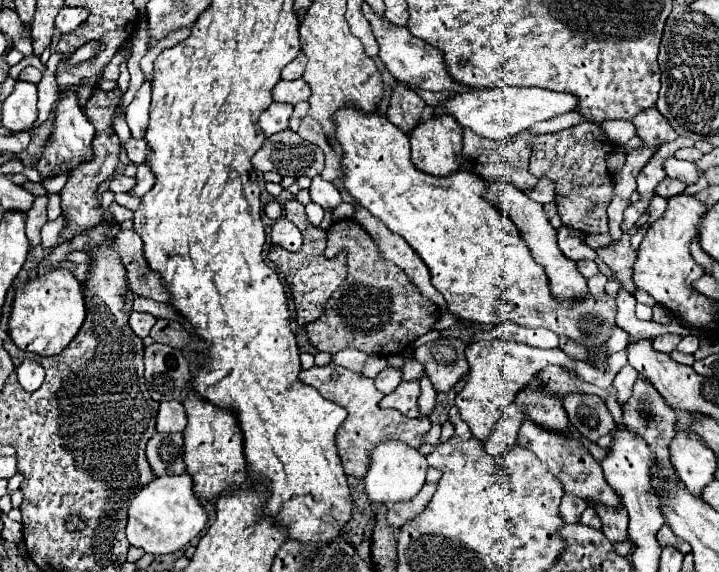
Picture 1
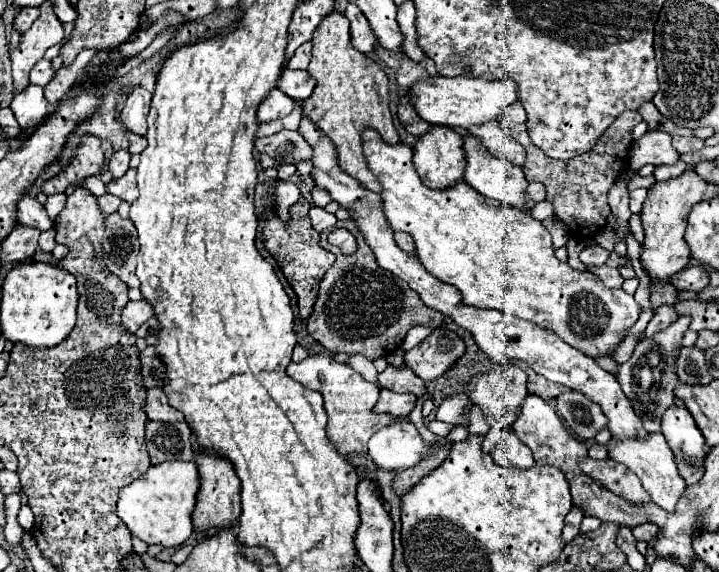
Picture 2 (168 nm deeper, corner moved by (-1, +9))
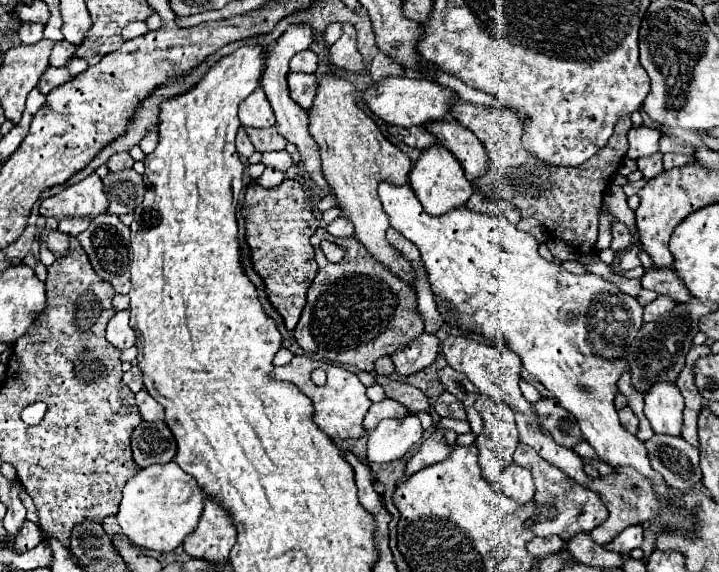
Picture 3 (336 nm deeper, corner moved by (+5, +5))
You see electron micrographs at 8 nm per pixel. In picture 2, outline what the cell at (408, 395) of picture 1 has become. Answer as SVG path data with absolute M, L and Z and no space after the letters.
M382 389L374 413L390 413L394 417L406 417L414 409L416 401L418 397L412 393L394 393L390 389Z

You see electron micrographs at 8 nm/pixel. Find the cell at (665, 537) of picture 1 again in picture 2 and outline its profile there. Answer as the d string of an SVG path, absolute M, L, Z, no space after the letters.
M644 523L644 525L638 525L638 527L632 527L632 535L636 535L638 541L654 541L656 535L658 535L658 527Z

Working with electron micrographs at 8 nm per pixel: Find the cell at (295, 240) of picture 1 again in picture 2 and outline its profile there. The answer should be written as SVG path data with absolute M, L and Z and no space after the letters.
M279 178L275 181L273 194L276 203L276 213L282 217L282 221L288 221L290 219L289 208L300 198L300 189L294 183L290 183L290 181L282 181Z

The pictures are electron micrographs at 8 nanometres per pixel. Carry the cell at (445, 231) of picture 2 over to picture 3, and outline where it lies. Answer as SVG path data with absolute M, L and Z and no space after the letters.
M380 181L378 193L384 211L390 217L390 225L420 249L430 285L438 295L442 295L442 299L450 301L450 305L454 307L456 323L460 323L464 331L480 331L486 337L498 339L502 345L508 345L514 353L518 353L524 369L534 375L560 401L564 409L572 411L582 427L584 439L596 449L598 457L606 465L610 465L612 469L634 467L646 479L650 479L652 489L660 499L670 499L664 477L658 471L652 471L644 441L624 431L614 409L616 381L626 371L626 347L632 343L636 331L642 327L642 305L598 275L572 275L562 265L544 261L538 253L540 243L530 233L520 231L504 217L478 213L468 209L466 205L454 207L452 211L438 217L430 215L424 211L410 185Z

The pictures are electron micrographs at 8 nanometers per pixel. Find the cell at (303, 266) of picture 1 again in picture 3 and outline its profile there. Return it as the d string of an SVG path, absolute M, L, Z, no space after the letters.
M284 179L276 189L262 189L258 183L250 183L244 195L242 217L246 221L246 241L252 251L254 269L264 279L268 299L284 317L286 329L292 331L306 303L306 291L318 273L310 235L320 223L312 213L310 197L294 179Z

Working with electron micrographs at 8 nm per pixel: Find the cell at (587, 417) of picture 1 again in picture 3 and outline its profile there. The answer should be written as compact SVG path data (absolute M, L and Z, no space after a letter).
M540 399L532 407L540 415L540 423L544 423L548 431L552 431L552 437L556 439L556 443L572 449L580 441L584 441L576 417L570 415L570 411L566 411L556 399Z

